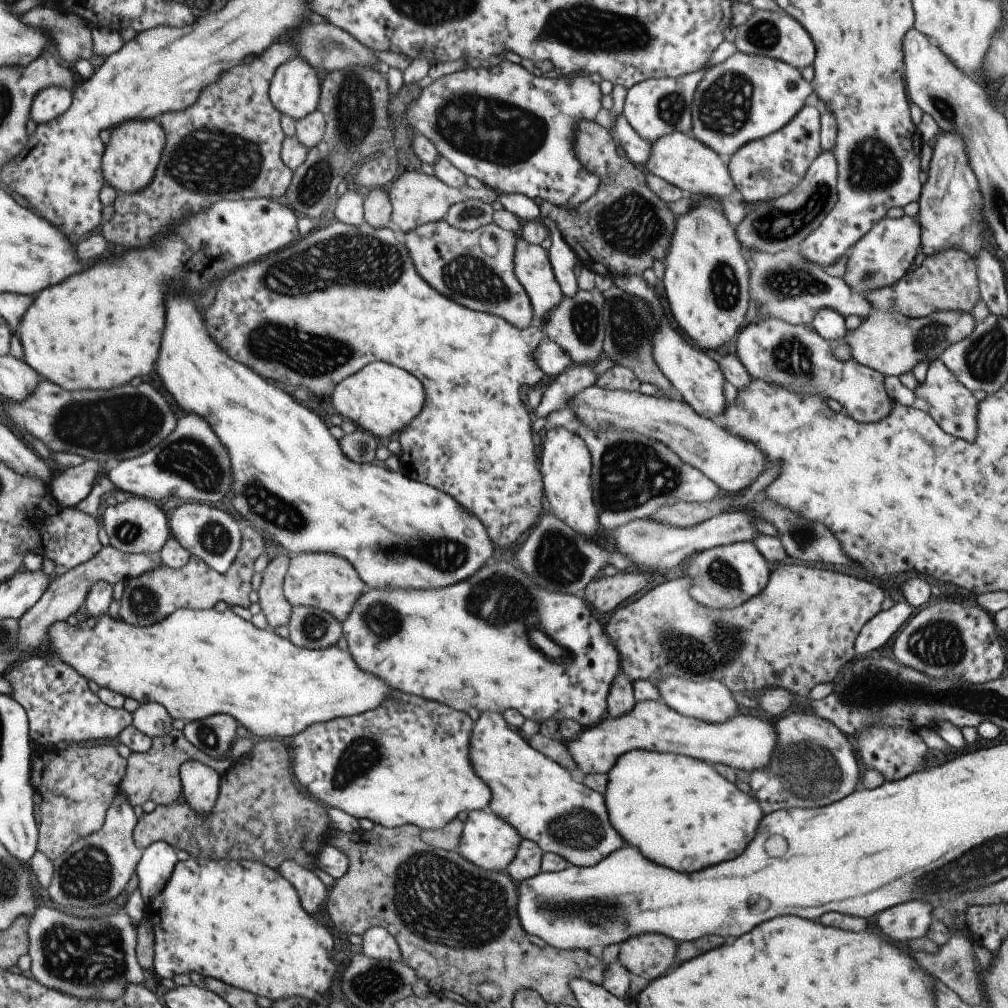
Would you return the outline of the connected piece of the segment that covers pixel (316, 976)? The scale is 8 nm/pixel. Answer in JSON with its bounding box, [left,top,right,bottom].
[145,860,338,1003]

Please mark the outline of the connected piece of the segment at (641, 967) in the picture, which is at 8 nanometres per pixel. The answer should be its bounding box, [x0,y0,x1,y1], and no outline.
[617,934,677,980]

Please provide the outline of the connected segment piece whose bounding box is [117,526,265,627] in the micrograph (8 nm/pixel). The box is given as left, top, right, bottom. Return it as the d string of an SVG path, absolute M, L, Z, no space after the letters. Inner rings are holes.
M245 526L241 530L241 546L239 552L231 565L225 572L219 573L211 568L207 567L197 556L189 556L187 564L179 570L168 568L166 565L157 566L153 570L148 570L139 574L137 577L128 578L123 582L123 594L119 603L119 612L117 617L119 620L123 620L125 624L129 626L149 626L153 622L159 622L174 612L176 609L187 608L190 610L209 610L219 602L223 601L227 606L240 606L249 609L250 602L248 594L251 592L251 578L253 573L253 563L257 556L265 551L264 548L264 537L258 532L253 530L251 526Z

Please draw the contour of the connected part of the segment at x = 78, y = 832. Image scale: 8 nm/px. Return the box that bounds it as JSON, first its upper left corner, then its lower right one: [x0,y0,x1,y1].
[31,744,125,861]

